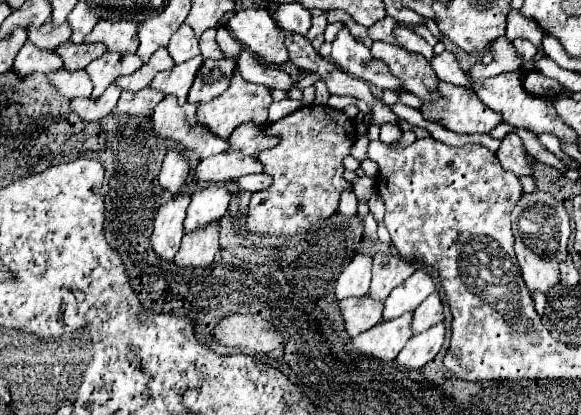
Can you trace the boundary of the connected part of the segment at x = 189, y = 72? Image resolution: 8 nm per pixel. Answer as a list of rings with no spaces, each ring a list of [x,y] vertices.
[[[202,54],[184,62],[184,64],[174,64],[172,70],[158,72],[150,86],[164,92],[164,94],[174,94],[180,100],[180,104],[184,104],[188,98],[188,90],[196,78],[196,72],[202,64],[204,64]]]

